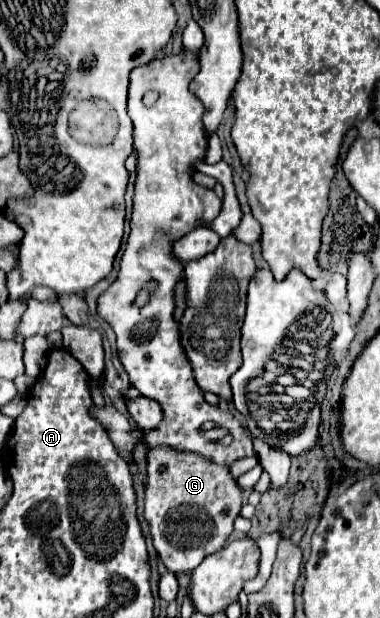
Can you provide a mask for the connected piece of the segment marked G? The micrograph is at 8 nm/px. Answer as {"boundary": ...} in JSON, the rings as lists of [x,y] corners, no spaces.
{"boundary":[[[154,449],[146,455],[148,461],[148,481],[144,497],[144,517],[150,525],[154,549],[158,551],[162,563],[172,573],[194,571],[204,557],[216,553],[232,533],[232,523],[242,507],[242,491],[230,477],[228,467],[218,467],[200,455],[186,455],[170,449]]]}

